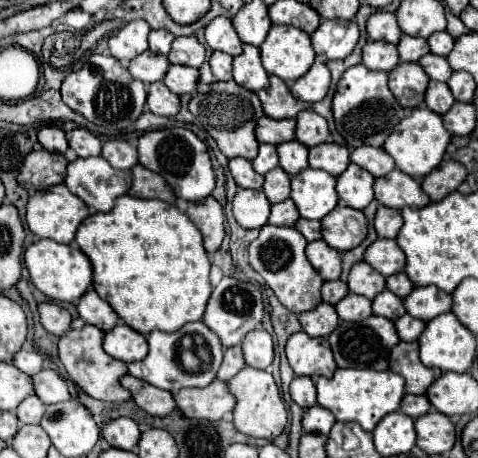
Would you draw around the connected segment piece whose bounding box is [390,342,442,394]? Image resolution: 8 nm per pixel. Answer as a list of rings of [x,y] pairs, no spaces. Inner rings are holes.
[[[400,342],[392,348],[390,368],[404,376],[408,394],[426,394],[428,386],[442,374],[438,368],[426,368],[418,356],[418,342]]]

